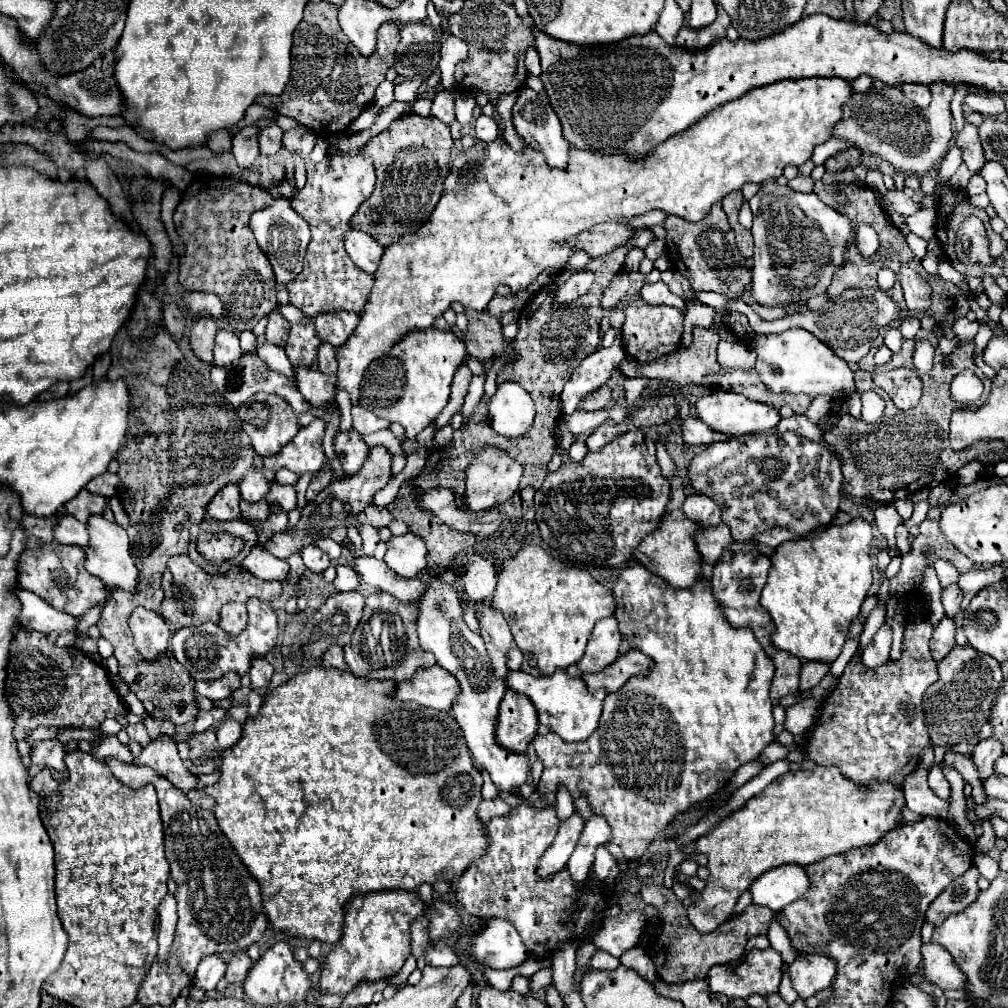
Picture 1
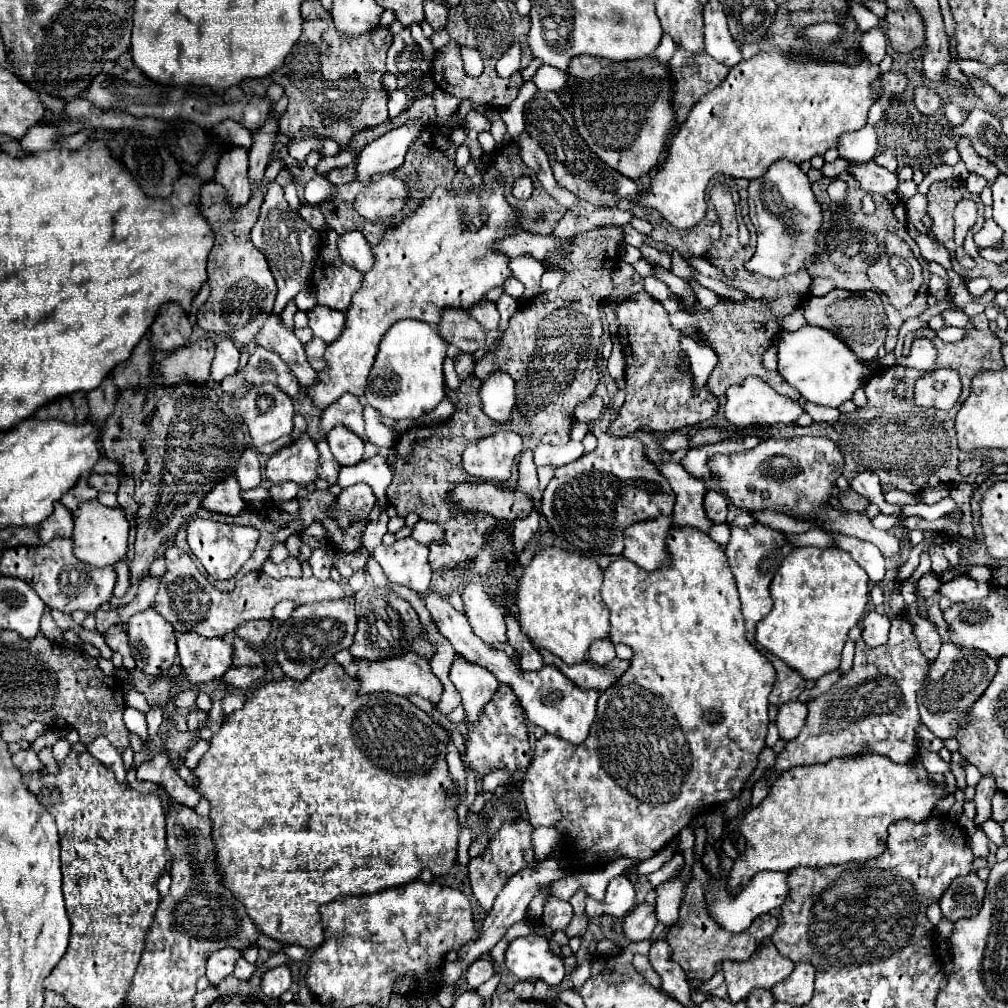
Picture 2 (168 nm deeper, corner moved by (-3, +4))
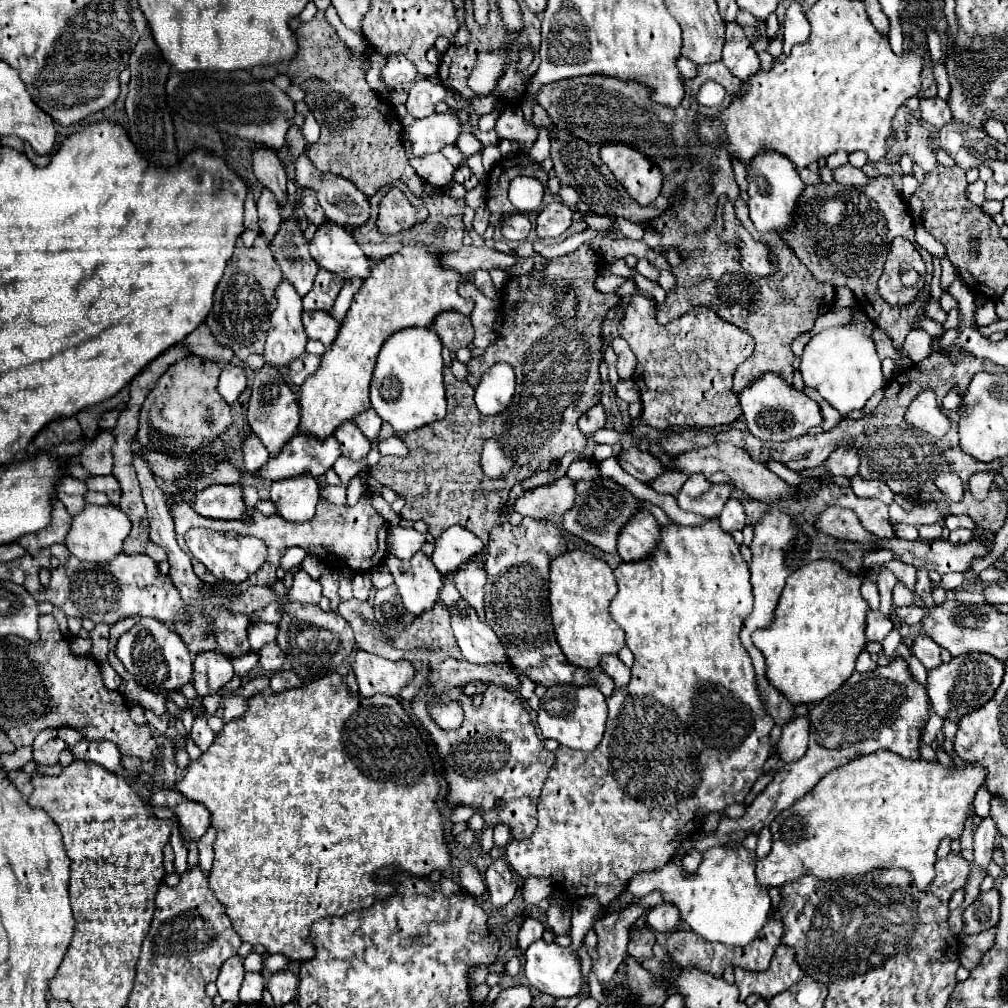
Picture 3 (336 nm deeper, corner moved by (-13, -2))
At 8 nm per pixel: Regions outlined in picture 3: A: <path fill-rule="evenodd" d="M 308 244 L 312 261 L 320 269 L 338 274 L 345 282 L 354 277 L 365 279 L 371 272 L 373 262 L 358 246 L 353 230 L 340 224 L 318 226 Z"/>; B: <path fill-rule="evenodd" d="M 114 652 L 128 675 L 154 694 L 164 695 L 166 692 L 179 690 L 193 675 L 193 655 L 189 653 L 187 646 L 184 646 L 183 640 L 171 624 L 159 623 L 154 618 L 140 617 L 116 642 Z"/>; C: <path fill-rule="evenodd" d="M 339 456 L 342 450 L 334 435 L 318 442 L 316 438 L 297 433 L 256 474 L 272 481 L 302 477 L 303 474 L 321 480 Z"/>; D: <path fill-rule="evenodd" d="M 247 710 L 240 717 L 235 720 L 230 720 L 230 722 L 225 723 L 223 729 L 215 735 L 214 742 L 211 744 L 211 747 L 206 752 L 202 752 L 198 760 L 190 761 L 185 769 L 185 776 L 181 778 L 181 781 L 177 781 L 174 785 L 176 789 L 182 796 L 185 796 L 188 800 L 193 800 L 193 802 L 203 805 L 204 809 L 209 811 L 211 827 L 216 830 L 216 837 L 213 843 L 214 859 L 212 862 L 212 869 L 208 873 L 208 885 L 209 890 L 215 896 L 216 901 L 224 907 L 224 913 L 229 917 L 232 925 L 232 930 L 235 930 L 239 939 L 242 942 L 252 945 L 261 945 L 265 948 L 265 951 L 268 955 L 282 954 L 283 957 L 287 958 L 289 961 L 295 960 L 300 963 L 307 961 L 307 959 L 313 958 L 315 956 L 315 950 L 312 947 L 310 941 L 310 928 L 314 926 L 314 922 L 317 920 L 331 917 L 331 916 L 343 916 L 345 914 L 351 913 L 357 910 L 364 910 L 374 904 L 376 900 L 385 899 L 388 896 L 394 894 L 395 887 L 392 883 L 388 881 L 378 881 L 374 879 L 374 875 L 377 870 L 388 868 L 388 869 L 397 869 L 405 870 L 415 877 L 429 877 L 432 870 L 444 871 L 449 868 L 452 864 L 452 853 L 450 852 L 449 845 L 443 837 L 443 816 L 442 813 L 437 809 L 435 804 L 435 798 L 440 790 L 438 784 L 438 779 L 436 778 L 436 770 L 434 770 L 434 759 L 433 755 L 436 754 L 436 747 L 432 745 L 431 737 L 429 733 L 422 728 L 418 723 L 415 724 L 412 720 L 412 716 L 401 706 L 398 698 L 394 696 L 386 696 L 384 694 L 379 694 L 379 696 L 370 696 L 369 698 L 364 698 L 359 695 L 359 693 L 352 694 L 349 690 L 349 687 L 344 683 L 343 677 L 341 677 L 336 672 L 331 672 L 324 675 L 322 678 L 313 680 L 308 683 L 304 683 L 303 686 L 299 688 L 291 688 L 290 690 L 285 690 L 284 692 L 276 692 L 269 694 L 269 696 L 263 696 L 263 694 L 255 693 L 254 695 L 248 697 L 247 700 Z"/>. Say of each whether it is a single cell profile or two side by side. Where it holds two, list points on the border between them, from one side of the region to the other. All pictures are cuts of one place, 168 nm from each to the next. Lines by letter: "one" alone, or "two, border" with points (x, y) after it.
A: one
B: one
C: one
D: one

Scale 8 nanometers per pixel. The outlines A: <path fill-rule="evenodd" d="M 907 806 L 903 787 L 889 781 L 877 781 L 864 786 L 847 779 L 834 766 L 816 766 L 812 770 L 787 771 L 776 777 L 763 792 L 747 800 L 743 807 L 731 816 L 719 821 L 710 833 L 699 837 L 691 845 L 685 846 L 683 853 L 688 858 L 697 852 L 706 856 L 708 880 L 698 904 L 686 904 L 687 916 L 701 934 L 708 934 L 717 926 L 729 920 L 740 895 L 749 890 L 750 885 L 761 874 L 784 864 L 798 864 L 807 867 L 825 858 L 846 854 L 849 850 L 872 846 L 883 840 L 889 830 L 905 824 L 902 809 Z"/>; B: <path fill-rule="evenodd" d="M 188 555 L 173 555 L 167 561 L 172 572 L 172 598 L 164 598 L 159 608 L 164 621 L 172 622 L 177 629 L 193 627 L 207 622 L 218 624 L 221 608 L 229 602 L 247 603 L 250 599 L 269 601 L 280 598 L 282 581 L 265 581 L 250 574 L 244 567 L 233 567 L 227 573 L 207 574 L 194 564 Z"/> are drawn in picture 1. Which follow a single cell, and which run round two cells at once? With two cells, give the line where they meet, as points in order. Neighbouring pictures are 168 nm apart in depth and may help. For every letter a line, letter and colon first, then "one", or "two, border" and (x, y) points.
A: one
B: one

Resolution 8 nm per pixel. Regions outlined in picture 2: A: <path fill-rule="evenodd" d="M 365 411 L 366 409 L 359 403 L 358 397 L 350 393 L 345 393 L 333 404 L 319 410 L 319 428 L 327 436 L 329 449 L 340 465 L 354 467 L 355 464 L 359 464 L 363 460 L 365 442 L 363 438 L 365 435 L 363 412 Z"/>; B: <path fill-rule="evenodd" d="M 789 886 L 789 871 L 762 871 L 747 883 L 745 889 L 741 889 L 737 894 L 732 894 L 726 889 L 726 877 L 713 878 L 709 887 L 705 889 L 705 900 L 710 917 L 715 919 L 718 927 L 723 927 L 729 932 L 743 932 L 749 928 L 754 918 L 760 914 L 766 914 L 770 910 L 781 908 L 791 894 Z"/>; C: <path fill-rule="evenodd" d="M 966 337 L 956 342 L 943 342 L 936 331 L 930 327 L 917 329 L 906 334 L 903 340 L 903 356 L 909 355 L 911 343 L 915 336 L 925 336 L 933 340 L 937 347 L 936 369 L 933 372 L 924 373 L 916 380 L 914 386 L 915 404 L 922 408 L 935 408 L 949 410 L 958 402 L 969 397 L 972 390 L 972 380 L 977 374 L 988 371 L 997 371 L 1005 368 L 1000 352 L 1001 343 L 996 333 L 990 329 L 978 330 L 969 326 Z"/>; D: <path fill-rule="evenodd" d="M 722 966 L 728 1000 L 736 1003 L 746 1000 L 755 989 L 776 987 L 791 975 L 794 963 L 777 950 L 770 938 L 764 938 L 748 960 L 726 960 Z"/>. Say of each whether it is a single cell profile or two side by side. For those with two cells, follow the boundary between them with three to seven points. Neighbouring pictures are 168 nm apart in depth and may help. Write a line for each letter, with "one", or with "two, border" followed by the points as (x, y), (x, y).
A: two, border (327, 436), (340, 424), (362, 436)
B: one
C: two, border (936, 368), (949, 367), (956, 371), (961, 384), (959, 398)
D: one

